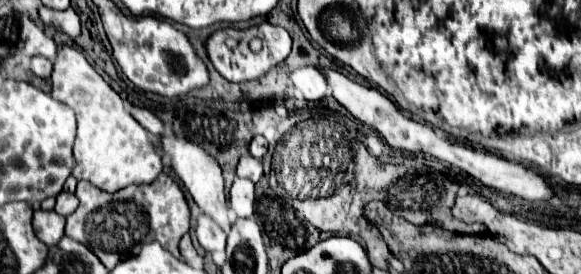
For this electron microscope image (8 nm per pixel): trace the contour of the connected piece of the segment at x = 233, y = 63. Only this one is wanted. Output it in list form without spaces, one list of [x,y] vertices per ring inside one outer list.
[[[260,23],[256,27],[244,29],[244,31],[236,31],[236,29],[224,29],[224,31],[216,31],[208,43],[208,57],[214,63],[216,71],[226,77],[228,81],[234,83],[244,83],[244,81],[254,81],[264,77],[272,67],[276,67],[278,63],[282,63],[292,49],[292,37],[288,35],[286,29],[278,27],[278,25],[270,25],[270,23]]]

